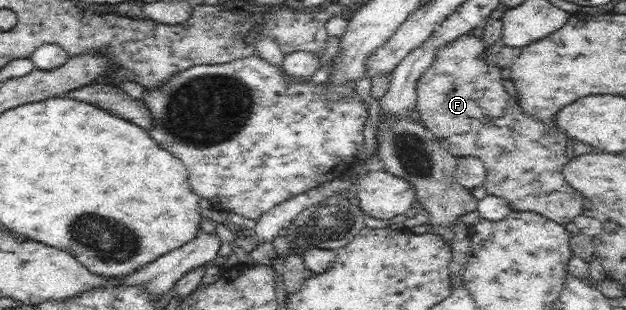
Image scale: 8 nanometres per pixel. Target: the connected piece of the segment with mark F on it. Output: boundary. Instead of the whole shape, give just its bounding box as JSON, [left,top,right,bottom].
[416,34,585,225]

